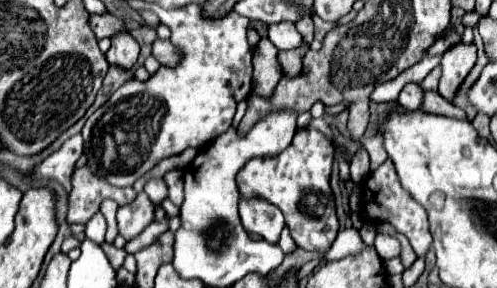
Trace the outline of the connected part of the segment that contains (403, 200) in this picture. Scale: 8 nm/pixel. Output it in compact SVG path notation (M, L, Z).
M390 159L386 163L382 163L374 173L370 173L370 177L364 181L362 215L366 221L374 221L374 223L376 221L388 221L388 223L392 223L400 233L404 233L410 239L418 257L424 257L432 245L426 209L420 203L416 203L412 199L412 195L402 187L402 183L394 171L394 163L390 163Z

